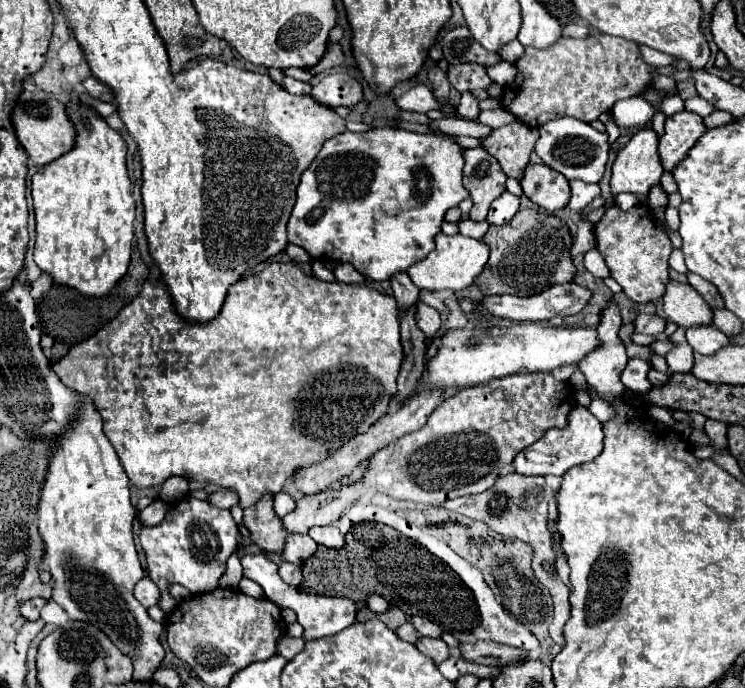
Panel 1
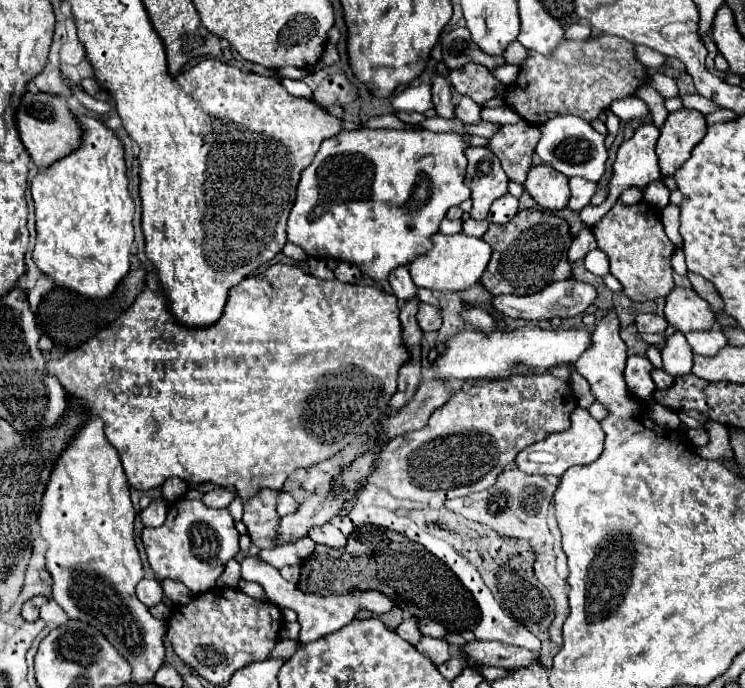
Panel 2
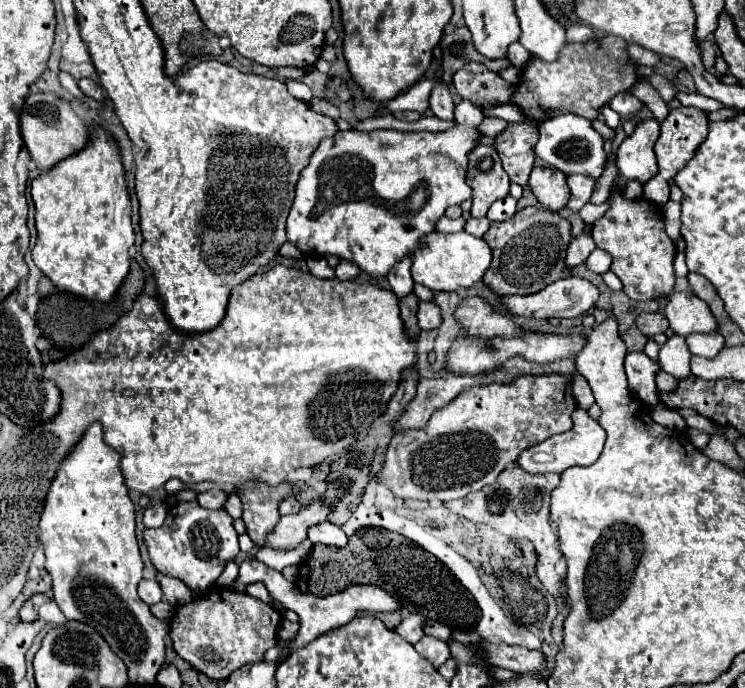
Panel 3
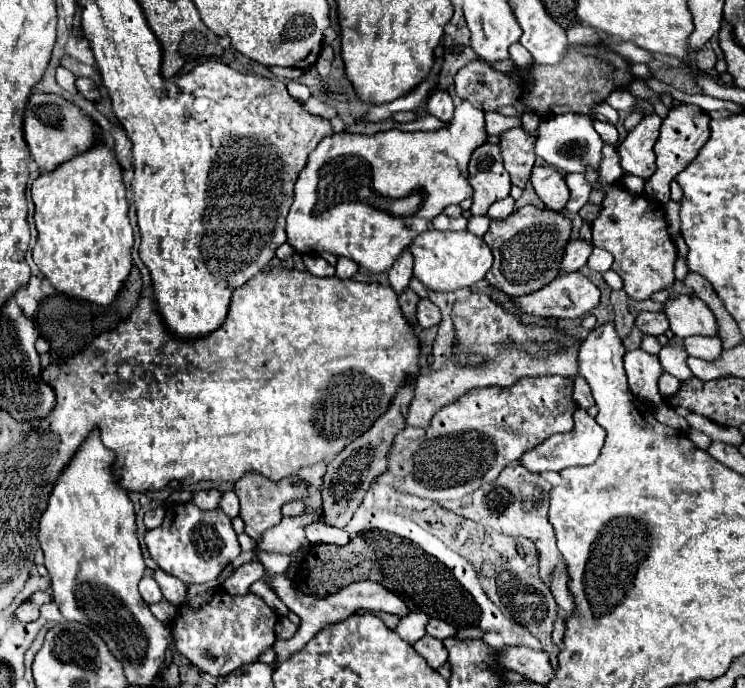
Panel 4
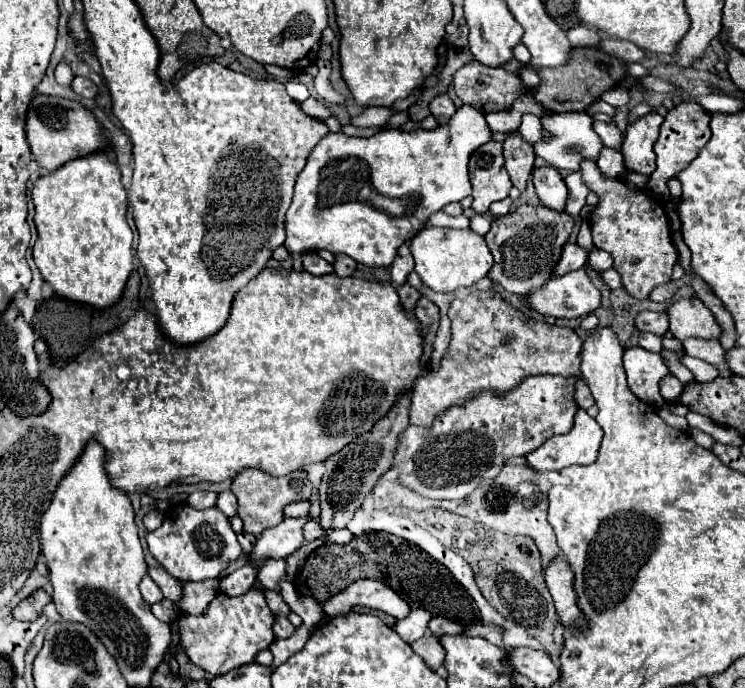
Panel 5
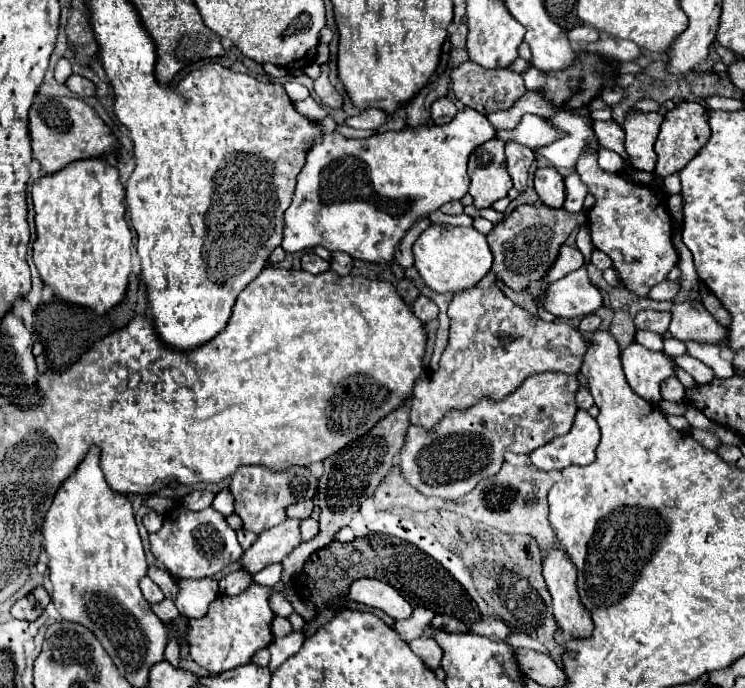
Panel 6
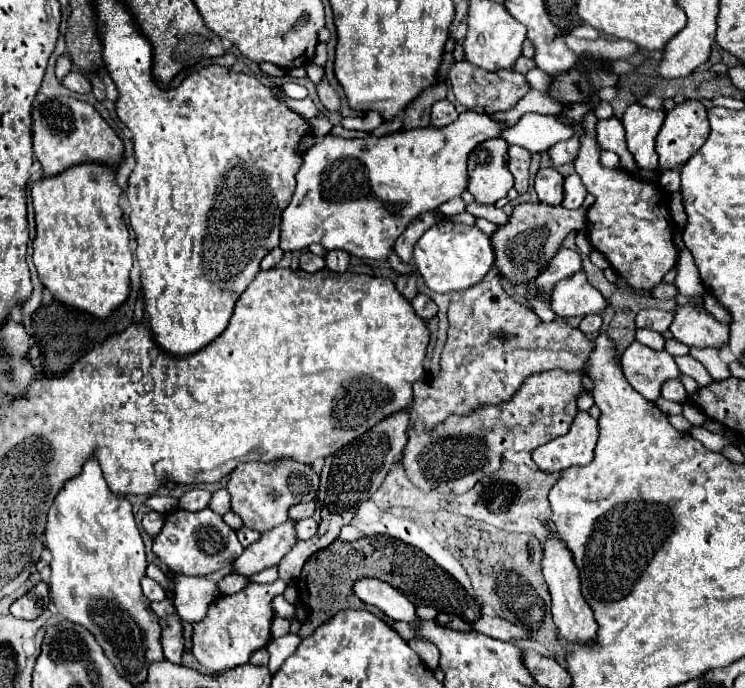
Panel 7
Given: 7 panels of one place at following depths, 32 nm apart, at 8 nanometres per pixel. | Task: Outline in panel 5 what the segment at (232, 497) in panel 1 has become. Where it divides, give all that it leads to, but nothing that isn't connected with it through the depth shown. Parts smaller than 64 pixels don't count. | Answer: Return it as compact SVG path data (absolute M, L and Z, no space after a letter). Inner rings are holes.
M198 490L198 492L192 492L188 496L188 504L198 508L198 510L206 510L206 508L214 508L216 506L216 500L218 500L218 492L204 492L204 490Z

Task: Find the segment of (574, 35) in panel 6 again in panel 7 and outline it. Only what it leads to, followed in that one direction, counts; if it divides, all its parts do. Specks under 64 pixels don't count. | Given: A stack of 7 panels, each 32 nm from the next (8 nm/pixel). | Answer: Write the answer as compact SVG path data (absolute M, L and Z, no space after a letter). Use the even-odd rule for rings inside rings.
M582 24L582 26L576 26L576 28L574 28L570 34L572 34L572 36L576 36L576 38L586 38L586 40L596 40L596 38L600 36L596 28L592 28L592 26L586 26L586 24Z

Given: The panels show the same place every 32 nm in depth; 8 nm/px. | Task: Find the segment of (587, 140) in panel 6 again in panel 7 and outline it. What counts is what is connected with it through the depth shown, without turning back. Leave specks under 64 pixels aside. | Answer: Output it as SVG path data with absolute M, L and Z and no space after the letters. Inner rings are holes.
M558 116L558 120L566 126L570 126L574 130L572 138L568 140L562 140L562 142L556 142L554 146L550 146L546 150L548 158L554 162L554 166L564 166L564 164L574 164L574 160L578 158L578 150L580 150L580 140L582 136L586 134L584 126L582 126L582 120L572 120L572 118L566 118L566 116Z

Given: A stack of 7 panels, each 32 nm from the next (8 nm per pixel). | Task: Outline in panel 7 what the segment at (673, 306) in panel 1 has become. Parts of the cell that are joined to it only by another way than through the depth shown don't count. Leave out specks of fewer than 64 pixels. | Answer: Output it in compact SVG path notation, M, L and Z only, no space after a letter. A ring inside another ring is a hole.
M690 304L676 306L670 332L676 340L688 346L720 348L728 344L728 326L720 324L702 306L690 306Z

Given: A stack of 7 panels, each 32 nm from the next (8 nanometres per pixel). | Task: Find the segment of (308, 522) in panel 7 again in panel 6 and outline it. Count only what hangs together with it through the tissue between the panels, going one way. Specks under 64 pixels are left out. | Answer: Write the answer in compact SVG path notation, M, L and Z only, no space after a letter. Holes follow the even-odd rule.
M306 518L302 522L302 540L312 540L314 536L318 536L318 532L320 532L320 528L314 518Z

